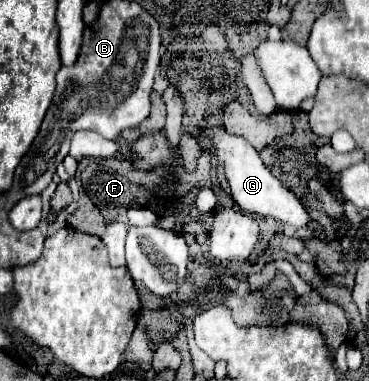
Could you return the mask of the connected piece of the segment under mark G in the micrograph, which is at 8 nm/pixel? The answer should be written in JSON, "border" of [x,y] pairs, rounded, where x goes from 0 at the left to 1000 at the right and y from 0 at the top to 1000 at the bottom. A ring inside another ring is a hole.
{"border":[[[553,339],[558,360],[575,370],[580,386],[580,412],[591,428],[607,433],[623,496],[629,496],[629,522],[645,533],[645,543],[667,559],[694,559],[705,570],[737,570],[748,580],[797,591],[797,596],[829,596],[840,580],[840,564],[818,533],[753,465],[732,454],[732,444],[710,428],[705,402],[656,360],[623,354],[602,339]]]}

